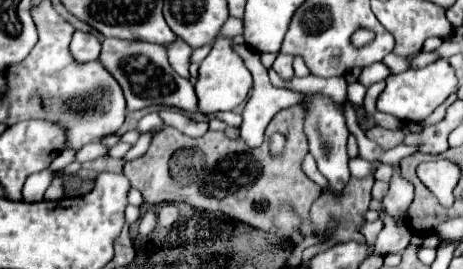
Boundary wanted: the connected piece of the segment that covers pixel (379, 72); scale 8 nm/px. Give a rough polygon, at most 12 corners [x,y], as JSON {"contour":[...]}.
{"contour":[[384,62],[362,68],[358,82],[370,86],[386,80],[390,68]]}

